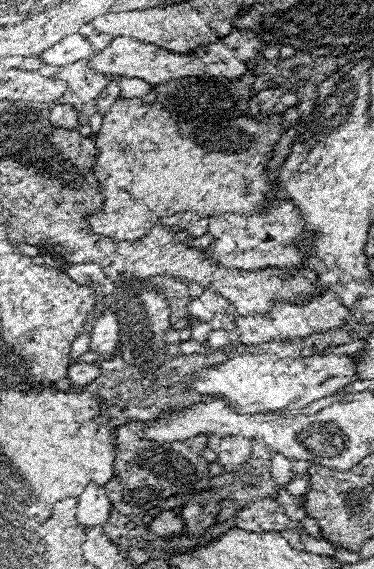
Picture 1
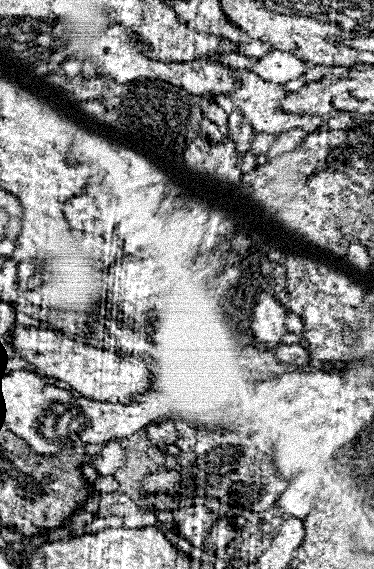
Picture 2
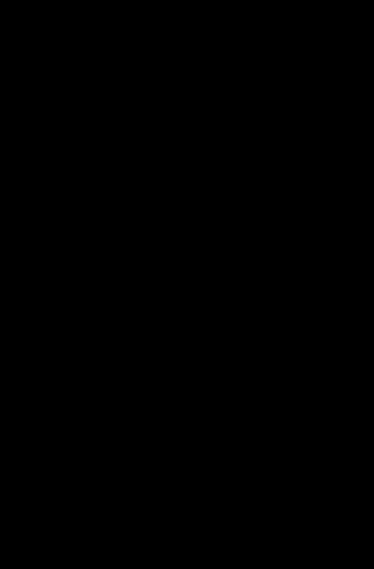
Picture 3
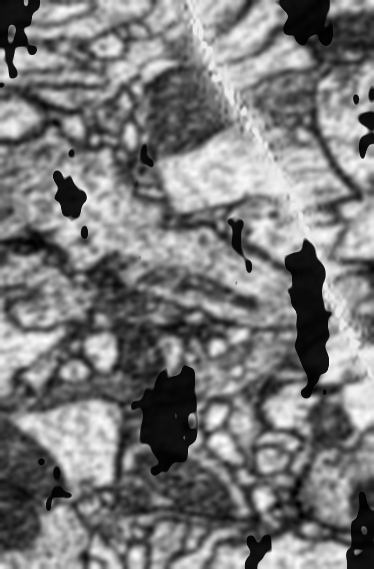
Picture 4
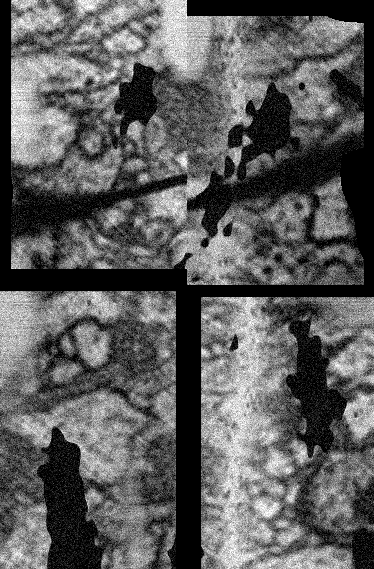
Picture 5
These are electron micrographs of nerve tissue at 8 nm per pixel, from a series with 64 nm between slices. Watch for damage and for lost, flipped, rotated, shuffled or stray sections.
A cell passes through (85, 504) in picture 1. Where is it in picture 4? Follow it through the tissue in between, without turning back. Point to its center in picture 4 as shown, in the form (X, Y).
(90, 501)

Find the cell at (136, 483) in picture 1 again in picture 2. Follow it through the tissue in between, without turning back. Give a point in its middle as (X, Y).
(235, 465)

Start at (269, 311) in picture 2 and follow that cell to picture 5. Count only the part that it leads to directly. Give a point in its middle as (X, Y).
(93, 347)

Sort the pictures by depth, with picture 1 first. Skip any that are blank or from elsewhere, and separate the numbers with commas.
1, 2, 4, 5

